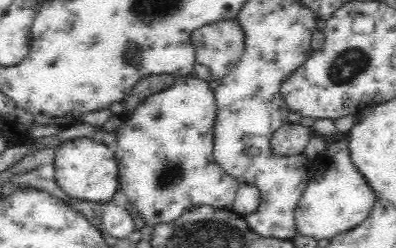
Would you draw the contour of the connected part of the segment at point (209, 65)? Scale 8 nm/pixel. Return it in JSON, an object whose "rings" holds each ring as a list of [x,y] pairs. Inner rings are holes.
{"rings":[[[236,20],[214,22],[196,30],[191,38],[195,51],[193,75],[209,82],[222,80],[232,72],[245,47],[243,34]]]}

